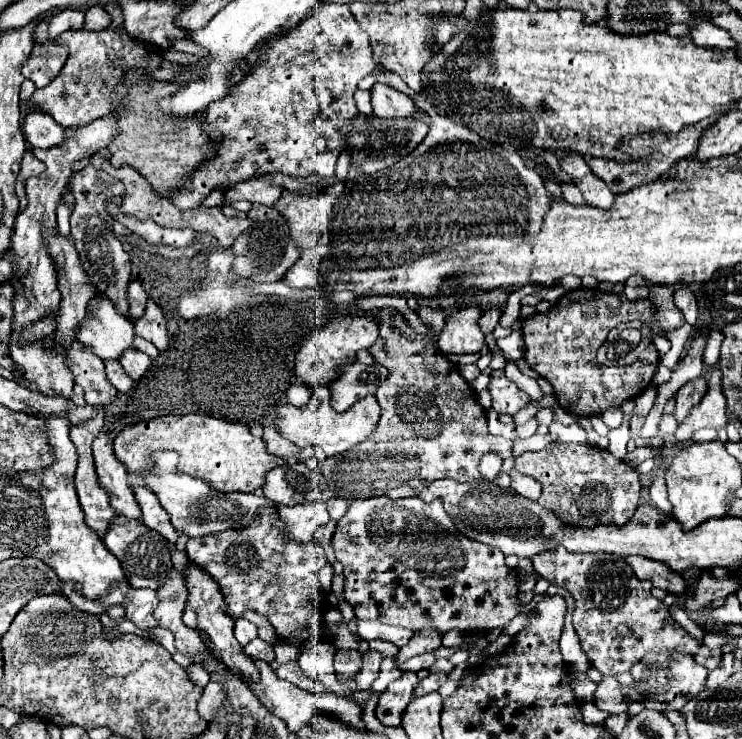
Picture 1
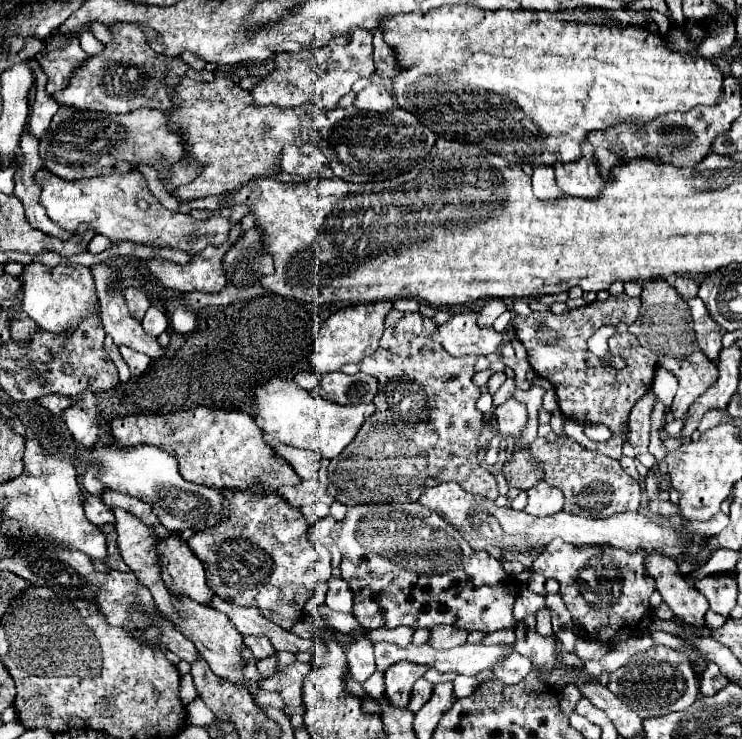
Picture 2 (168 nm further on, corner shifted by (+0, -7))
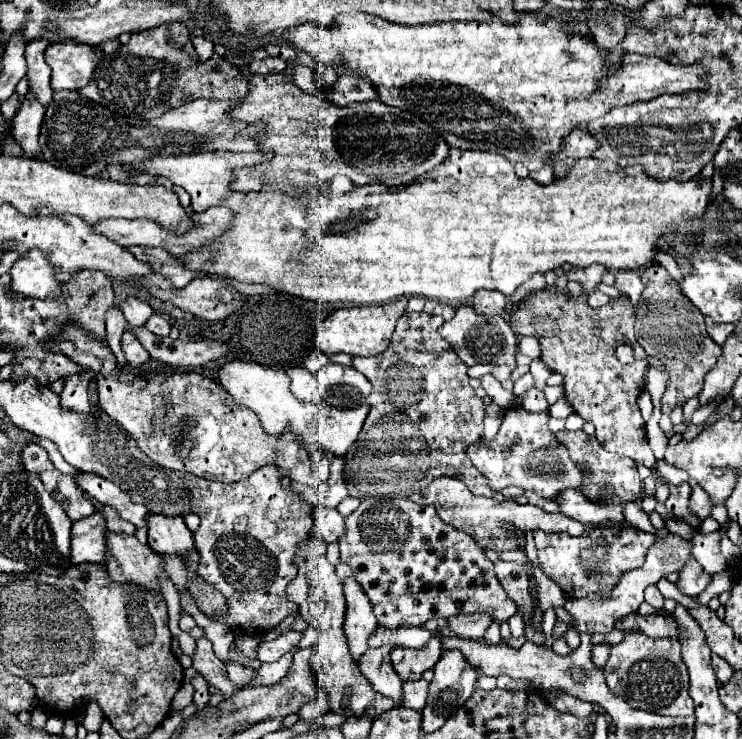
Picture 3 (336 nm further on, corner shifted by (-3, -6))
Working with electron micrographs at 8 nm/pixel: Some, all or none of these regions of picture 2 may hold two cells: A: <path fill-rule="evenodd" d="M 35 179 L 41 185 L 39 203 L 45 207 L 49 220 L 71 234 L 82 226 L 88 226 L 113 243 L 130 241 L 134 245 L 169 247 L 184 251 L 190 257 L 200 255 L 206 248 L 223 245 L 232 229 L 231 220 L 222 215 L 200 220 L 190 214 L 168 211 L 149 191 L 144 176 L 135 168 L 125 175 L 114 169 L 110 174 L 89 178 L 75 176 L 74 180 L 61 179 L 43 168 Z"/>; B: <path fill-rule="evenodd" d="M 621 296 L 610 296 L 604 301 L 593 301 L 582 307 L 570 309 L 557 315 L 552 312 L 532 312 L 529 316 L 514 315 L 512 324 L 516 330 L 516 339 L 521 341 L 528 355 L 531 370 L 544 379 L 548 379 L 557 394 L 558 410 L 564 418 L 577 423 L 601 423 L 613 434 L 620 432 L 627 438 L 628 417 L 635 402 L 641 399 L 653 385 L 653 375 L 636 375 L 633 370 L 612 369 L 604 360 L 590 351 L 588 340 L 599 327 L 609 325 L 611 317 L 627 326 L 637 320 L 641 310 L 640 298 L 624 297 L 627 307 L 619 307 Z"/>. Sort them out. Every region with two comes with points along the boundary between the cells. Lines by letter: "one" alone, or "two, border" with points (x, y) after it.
A: one
B: one

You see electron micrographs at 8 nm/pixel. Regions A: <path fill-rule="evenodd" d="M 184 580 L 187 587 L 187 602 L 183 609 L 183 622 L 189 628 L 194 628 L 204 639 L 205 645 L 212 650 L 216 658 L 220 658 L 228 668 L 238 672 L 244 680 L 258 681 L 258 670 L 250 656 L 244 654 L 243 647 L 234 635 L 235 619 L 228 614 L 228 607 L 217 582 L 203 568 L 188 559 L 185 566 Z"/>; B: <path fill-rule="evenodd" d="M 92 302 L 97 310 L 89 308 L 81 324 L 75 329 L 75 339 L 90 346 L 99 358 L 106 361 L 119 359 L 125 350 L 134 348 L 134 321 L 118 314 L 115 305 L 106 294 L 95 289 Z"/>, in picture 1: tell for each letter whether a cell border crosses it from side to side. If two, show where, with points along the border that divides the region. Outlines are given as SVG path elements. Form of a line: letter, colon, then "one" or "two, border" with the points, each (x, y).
A: one
B: one

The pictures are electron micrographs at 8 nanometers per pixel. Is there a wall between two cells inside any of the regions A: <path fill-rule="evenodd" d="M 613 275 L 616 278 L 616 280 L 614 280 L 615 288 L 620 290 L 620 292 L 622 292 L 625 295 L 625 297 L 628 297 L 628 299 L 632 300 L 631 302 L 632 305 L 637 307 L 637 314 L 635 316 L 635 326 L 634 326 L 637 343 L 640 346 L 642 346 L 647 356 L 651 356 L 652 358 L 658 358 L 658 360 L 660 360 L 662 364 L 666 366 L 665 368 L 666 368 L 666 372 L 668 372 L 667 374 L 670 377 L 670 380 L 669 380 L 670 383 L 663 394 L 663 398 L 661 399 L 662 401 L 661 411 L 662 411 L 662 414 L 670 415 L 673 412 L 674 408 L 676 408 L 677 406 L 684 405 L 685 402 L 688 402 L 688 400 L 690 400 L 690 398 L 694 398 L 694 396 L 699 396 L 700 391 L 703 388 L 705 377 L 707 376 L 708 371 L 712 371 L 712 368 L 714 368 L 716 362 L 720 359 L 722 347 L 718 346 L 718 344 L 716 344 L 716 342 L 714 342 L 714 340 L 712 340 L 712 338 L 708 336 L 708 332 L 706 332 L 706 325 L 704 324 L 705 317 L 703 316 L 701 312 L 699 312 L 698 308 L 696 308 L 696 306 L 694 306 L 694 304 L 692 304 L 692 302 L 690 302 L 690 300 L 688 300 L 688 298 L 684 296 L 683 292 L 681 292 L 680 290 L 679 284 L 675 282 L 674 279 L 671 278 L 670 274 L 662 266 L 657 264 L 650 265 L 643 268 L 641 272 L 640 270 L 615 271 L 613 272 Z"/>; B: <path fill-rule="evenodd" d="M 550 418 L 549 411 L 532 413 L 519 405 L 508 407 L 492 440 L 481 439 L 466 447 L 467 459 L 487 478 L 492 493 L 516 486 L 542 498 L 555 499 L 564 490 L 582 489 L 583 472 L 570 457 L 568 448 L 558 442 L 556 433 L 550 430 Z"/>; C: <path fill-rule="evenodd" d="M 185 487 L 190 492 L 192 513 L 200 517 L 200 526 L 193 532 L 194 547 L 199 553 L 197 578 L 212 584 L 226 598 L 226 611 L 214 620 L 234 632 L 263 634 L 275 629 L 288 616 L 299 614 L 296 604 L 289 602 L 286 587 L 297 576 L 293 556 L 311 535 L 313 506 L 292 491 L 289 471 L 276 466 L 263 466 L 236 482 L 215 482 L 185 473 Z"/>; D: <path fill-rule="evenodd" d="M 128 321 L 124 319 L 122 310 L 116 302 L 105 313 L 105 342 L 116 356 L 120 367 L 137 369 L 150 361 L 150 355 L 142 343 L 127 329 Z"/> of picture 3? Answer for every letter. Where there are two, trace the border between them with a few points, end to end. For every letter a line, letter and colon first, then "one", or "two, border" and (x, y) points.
A: two, border (641, 272), (642, 291), (639, 295), (637, 306)
B: one
C: one
D: two, border (127, 329), (121, 334), (120, 347), (128, 365)

